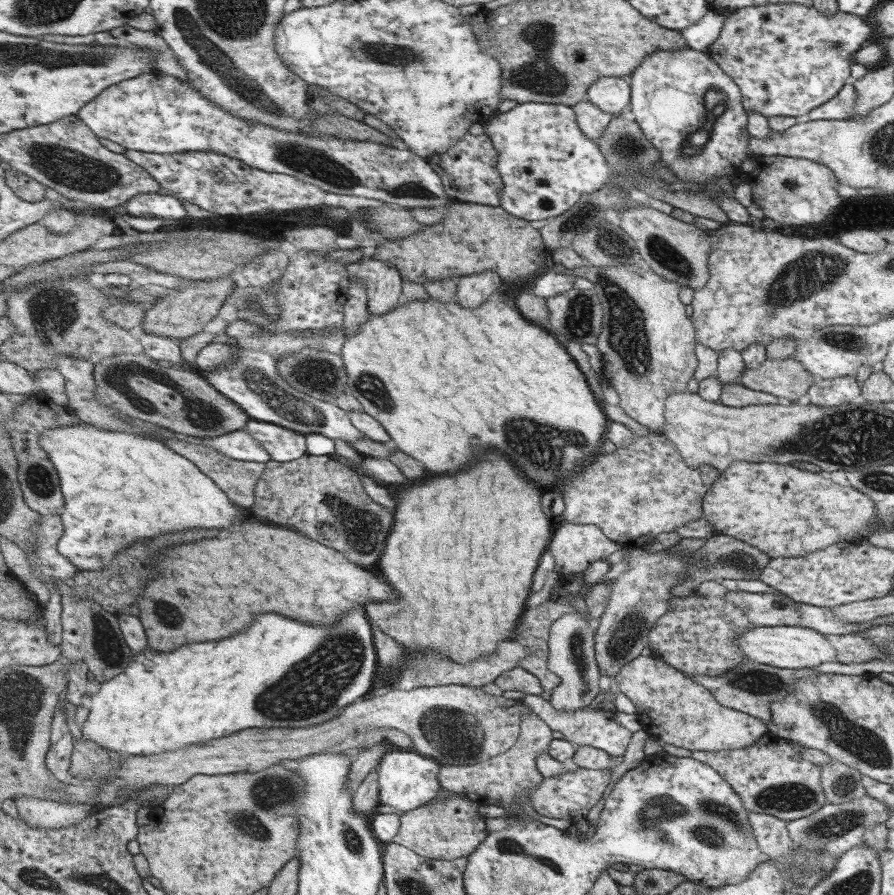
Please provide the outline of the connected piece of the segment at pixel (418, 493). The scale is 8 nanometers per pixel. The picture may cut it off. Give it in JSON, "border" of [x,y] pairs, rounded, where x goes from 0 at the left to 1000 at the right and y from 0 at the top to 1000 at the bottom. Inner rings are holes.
{"border":[[[551,505],[540,507],[538,514],[525,518],[509,532],[484,532],[451,541],[451,545],[442,550],[440,577],[444,577],[444,581],[440,581],[435,610],[431,610],[431,619],[426,619],[424,639],[431,650],[444,659],[446,668],[408,675],[408,686],[428,708],[455,726],[484,724],[513,742],[554,728],[558,717],[572,711],[592,661],[594,641],[616,599],[614,581],[603,568],[603,554],[605,552],[598,550],[563,509]]]}

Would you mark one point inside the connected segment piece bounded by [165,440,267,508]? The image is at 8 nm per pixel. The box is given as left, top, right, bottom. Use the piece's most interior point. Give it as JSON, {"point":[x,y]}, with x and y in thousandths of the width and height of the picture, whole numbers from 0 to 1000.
{"point":[267,534]}

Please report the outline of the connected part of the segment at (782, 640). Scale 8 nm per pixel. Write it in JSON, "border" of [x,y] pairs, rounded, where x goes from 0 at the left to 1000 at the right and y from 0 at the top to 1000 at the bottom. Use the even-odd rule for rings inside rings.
{"border":[[[849,699],[838,702],[822,713],[824,722],[833,731],[836,737],[869,746],[909,746],[918,740],[934,740],[938,737],[936,726],[930,722],[930,717],[907,702],[894,702],[894,699]]]}

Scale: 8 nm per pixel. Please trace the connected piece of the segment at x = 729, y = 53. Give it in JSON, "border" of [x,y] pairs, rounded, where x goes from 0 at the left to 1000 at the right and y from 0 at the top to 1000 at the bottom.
{"border":[[[871,2],[856,7],[831,7],[818,11],[818,18],[811,22],[802,45],[793,51],[791,60],[804,72],[806,80],[815,85],[829,101],[831,121],[847,125],[851,130],[903,130],[914,118],[927,114],[950,85],[950,63],[968,47],[974,38],[972,27],[965,18],[945,16],[936,11],[934,16],[914,16],[907,7],[889,2]]]}

